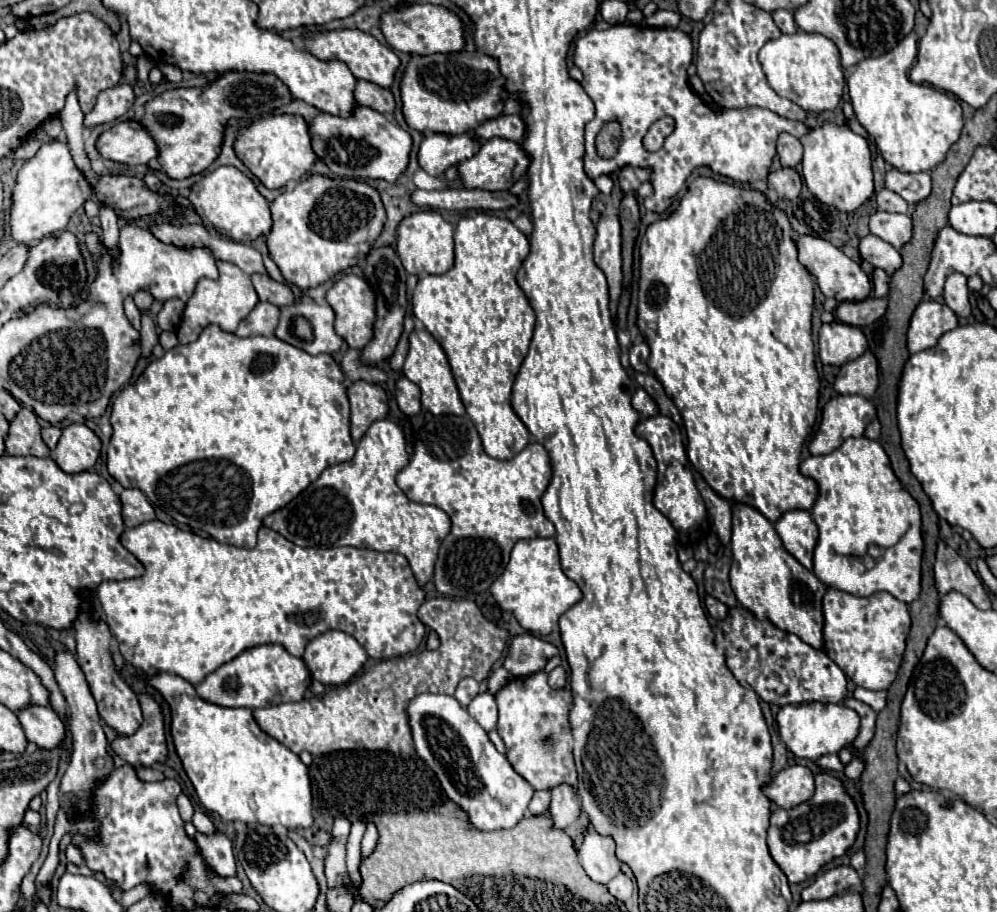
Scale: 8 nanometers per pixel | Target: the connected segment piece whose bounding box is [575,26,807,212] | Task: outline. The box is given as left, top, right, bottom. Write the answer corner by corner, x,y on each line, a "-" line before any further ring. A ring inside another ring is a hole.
613,26
607,30
591,28
585,36
581,36
575,42
575,66
583,72
583,88
589,94
589,98
595,104
595,118
585,128
585,172
589,178
597,178
601,174
611,174
611,170
623,168
623,166
635,166
635,168
649,168
651,176
649,182
653,186
653,196
645,198
643,204
651,212
663,212
671,198
683,188
687,176
693,168
709,166
721,176
727,176
735,182
751,182
751,180
763,180
765,174
771,168
773,156
775,156
775,142
779,132
789,132
803,136
807,132
807,126
803,122
787,120
777,116
775,112
767,108
737,108
727,110
723,114
715,114
689,86
687,82
687,68
693,60
693,46
691,38
685,32
679,30
667,30
667,28
645,28
645,26
-
661,116
675,118
675,130
671,136
667,136
665,144
657,152
647,152
643,148
643,136
647,134
649,126
657,122
-
607,122
619,122
621,126
621,144
613,158
603,160
595,152
595,136

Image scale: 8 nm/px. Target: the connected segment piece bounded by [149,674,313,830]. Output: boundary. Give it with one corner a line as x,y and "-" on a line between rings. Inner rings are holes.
175,674
149,676
149,684
157,688
171,706
171,714
173,714
171,736
175,750
183,762
189,780
195,786
201,804
207,810
217,812
221,818
231,822
263,824
263,826
281,824
287,830
309,828
313,824
313,814
311,814
313,796
311,796
311,780
307,766
299,760
297,754
293,754
289,748
279,744
269,734
265,734
253,720
253,712
249,708
223,708
205,702
197,696
193,684
189,684
187,680

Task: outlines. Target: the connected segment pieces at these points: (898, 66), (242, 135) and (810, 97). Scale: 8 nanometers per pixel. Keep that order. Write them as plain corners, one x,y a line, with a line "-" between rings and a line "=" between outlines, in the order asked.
909,32
889,52
861,60
847,80
859,124
875,138
885,162
901,172
933,170
945,158
951,144
957,142
963,128
963,110
955,96
909,80
909,70
915,60
917,36
=
293,114
267,116
267,118
261,118
259,122
253,122
241,128
233,148
237,158
267,188
281,188
291,180
301,180
315,162
315,154
311,152
307,122
301,116
293,116
=
809,32
781,34
781,38
769,40
759,50
759,62
763,66
769,86
779,96
801,106
805,112
835,110
843,96
845,76
843,76
843,66
839,62
839,50
829,38
821,34
809,34

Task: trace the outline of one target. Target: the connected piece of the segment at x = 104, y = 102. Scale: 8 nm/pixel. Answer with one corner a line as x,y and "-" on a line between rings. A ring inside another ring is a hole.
127,82
115,84
99,92
95,108
87,112
83,118
83,128
93,128
93,126
101,126
117,120
131,108
133,100
135,100
135,92
133,92
133,86

